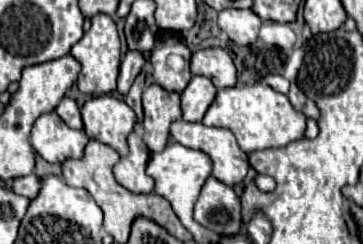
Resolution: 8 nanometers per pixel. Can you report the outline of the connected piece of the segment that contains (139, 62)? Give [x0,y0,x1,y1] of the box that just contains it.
[117,51,147,97]

